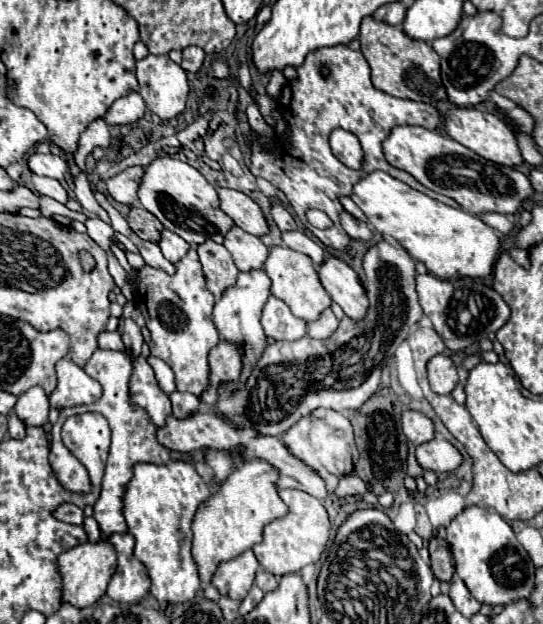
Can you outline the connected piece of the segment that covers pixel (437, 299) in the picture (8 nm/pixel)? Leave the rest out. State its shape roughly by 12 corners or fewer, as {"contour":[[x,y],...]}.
{"contour":[[417,276],[423,312],[453,352],[511,310],[479,278]]}

